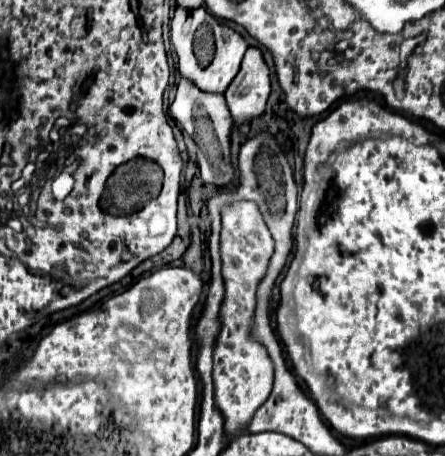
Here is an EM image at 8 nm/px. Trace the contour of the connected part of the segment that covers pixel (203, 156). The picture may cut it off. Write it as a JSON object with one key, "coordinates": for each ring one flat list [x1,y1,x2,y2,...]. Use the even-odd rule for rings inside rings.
{"coordinates":[[181,77,177,85,175,101,169,107,169,113,179,125,193,137,197,145,197,165,201,171,201,177,207,185,215,187,227,187,227,183,233,181,233,167,229,161,229,133,231,133,231,113,225,103,225,97,221,93,205,93,201,91,193,81]]}

